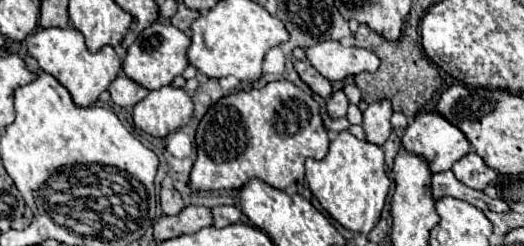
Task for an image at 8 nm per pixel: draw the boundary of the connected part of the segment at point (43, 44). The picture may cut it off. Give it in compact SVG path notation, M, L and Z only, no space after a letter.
M72 27L66 29L38 29L28 37L28 53L38 61L38 67L54 75L72 95L78 107L88 107L98 101L98 95L116 79L122 63L116 51L106 45L98 53L90 53L84 45L84 35Z

